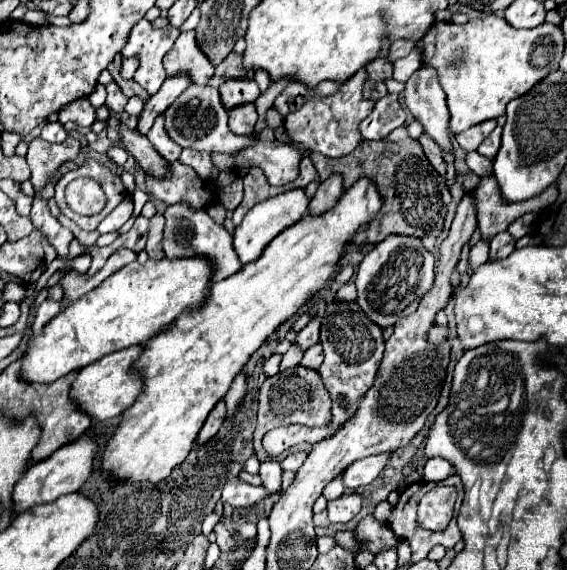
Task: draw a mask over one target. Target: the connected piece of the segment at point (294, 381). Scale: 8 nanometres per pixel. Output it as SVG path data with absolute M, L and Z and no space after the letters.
M295 366L285 372L275 374L273 378L267 378L259 390L259 410L257 410L257 430L255 430L255 452L259 460L271 460L271 456L263 450L261 440L263 436L277 428L277 426L325 426L331 420L331 400L329 394L325 394L325 388L321 384L321 376L317 370Z

